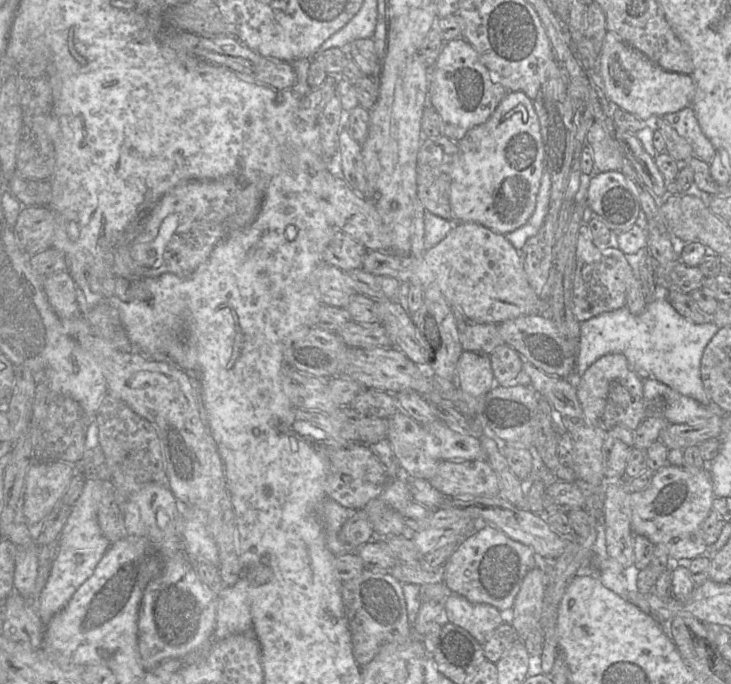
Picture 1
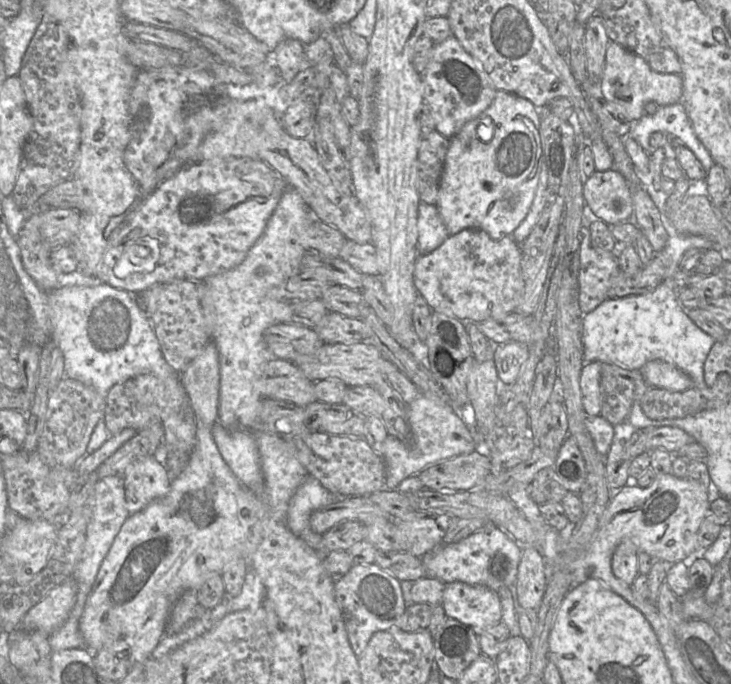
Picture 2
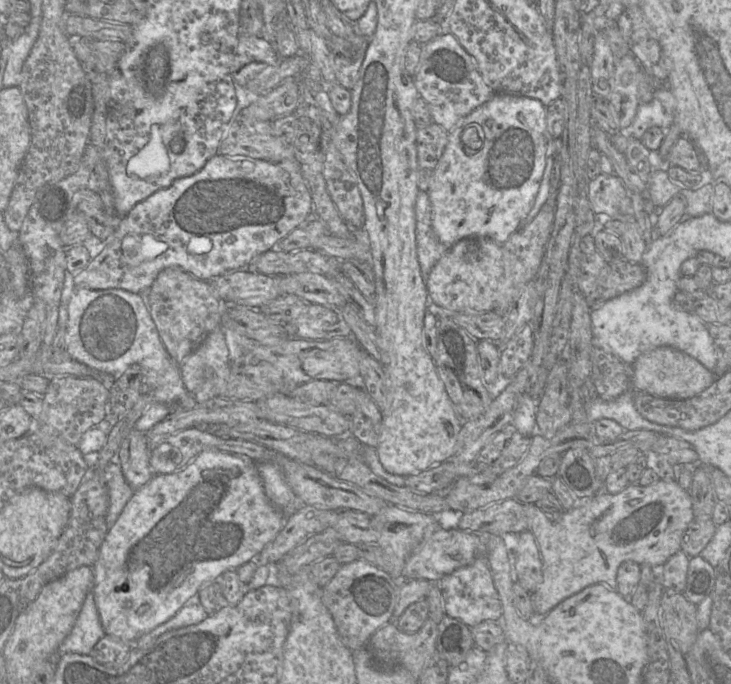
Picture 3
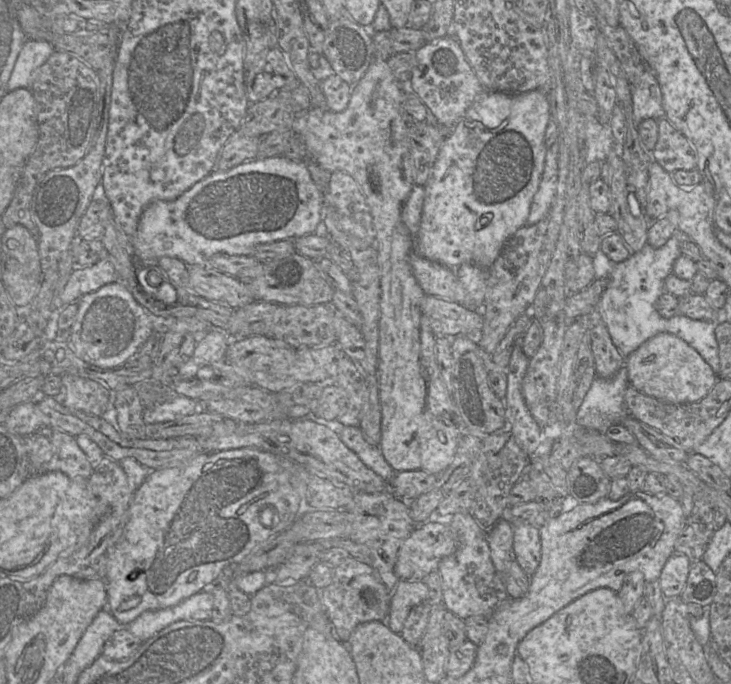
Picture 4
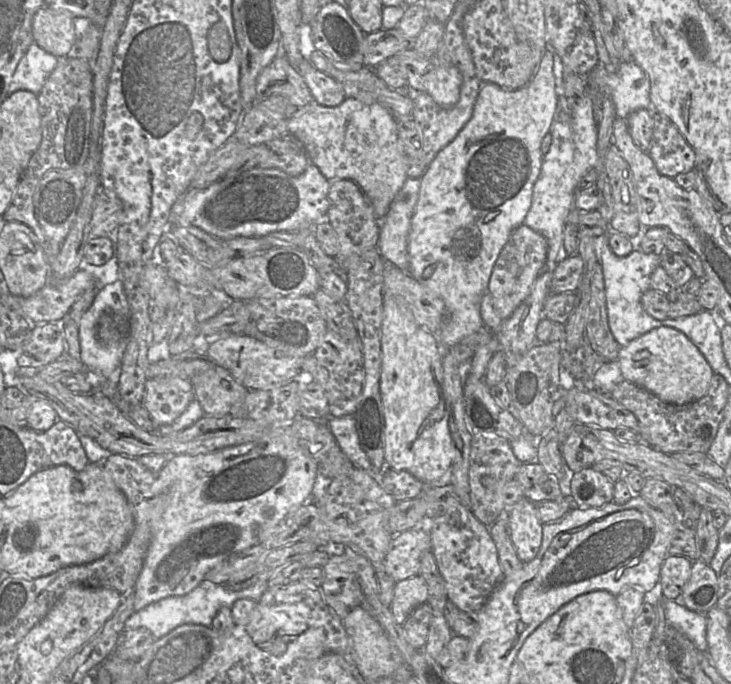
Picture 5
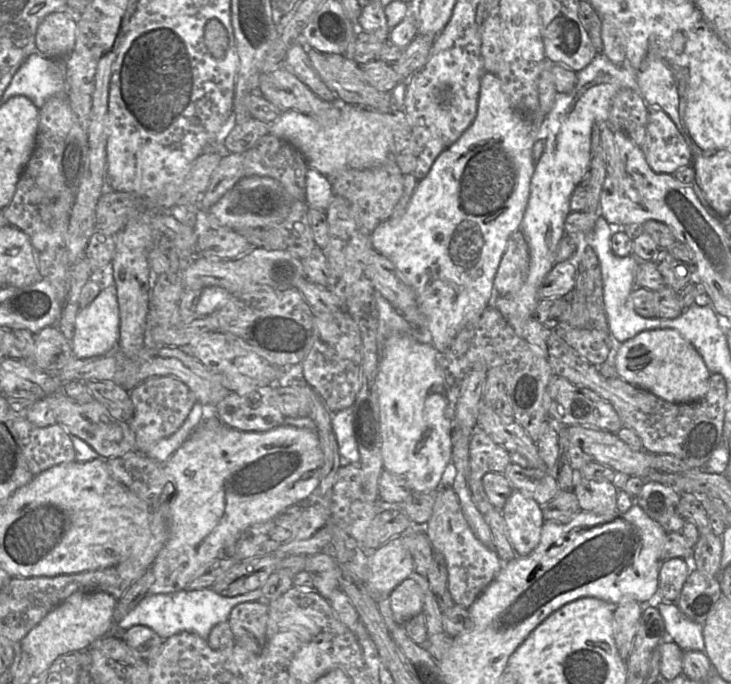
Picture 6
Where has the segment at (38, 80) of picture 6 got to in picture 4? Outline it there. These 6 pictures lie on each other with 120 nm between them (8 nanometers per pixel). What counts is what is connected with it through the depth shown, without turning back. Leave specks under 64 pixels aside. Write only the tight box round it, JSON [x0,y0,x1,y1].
[7,39,57,90]

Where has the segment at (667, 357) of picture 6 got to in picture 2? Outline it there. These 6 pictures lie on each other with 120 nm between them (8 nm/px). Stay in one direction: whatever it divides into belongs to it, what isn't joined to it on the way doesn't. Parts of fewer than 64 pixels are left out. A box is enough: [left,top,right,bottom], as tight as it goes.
[640,360,693,392]

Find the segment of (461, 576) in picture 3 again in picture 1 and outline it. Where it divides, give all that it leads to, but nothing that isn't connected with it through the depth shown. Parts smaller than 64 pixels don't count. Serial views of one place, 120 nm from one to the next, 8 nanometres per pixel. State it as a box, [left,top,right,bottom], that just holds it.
[444,592,508,646]

